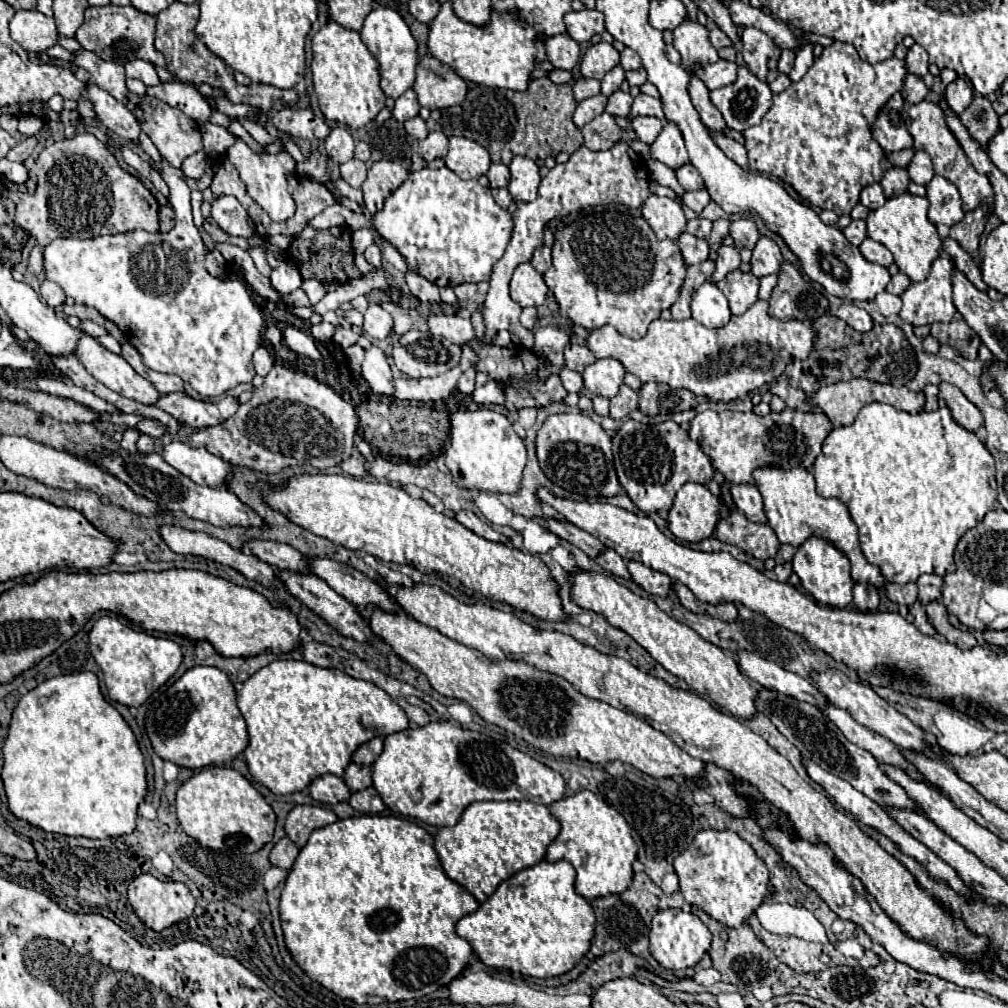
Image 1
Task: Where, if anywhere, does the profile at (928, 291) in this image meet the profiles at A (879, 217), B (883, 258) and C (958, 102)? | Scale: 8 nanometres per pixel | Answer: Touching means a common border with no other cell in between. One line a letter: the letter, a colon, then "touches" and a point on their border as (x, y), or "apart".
A: touches (929, 270)
B: apart
C: apart

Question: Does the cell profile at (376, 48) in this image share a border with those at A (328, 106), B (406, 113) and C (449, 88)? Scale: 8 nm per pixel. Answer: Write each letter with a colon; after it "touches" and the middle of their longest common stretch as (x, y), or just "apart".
A: touches (376, 60)
B: touches (403, 92)
C: touches (415, 73)

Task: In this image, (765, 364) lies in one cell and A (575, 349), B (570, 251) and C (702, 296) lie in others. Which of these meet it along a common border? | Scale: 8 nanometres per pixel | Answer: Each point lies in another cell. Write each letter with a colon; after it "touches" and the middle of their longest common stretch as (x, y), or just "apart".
A: touches (590, 349)
B: touches (625, 334)
C: touches (709, 326)

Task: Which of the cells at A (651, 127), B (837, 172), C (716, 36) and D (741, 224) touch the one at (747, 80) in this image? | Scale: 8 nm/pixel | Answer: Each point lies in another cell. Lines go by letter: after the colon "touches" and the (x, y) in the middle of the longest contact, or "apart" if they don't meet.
A: apart
B: touches (762, 117)
C: apart
D: apart

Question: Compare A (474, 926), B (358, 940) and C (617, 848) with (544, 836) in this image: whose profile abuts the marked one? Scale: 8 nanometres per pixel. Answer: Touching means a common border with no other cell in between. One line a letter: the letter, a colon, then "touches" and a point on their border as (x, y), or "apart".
A: touches (508, 878)
B: touches (449, 876)
C: touches (557, 834)

